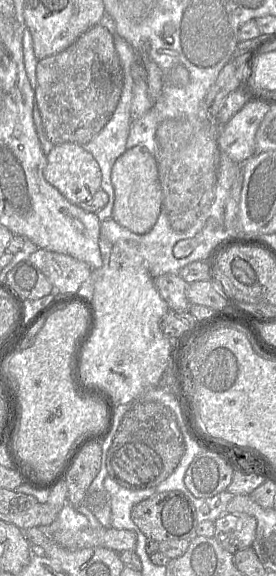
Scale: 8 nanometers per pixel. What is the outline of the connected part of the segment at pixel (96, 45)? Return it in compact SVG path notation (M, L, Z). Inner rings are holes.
M99 24L91 27L65 50L38 60L36 79L34 98L46 137L53 145L85 145L107 124L120 101L124 74L113 35Z

